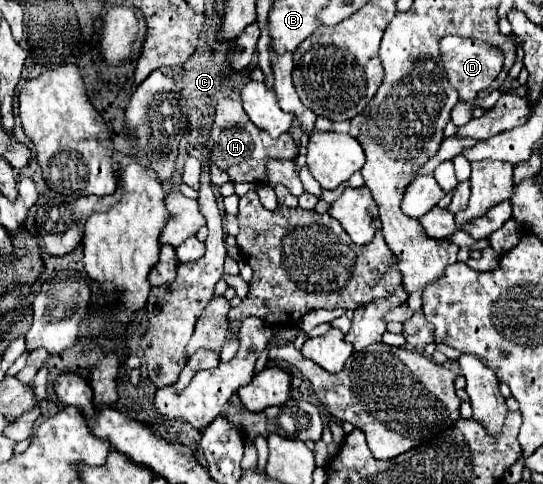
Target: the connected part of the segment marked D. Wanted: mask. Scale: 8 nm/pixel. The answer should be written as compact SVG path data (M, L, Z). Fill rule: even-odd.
M443 37L440 41L441 63L447 71L449 83L457 89L461 101L473 101L478 97L481 89L487 89L491 81L499 75L501 71L501 61L503 61L503 51L479 41L479 39L463 39L463 37Z

